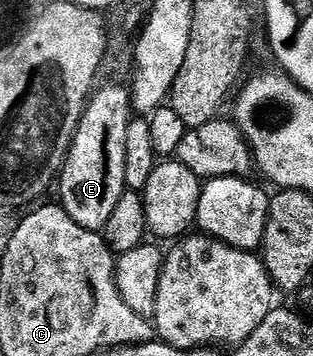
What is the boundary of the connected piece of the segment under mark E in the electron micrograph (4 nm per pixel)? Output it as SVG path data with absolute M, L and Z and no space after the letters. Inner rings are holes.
M105 84L91 96L86 110L78 124L78 130L70 144L70 150L66 153L66 162L62 164L60 185L62 181L62 198L60 204L63 209L80 223L80 227L95 231L105 230L108 218L112 216L112 210L116 203L120 203L120 195L127 192L124 179L124 143L128 139L128 123L132 120L132 102L130 91L125 84Z

